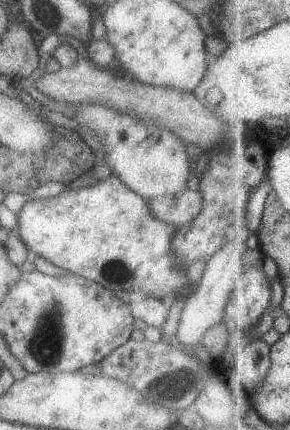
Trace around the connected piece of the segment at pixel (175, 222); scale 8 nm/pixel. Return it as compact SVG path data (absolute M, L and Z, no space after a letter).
M188 188L181 189L173 195L147 199L145 203L153 217L169 223L176 229L189 223L202 208L198 190Z

